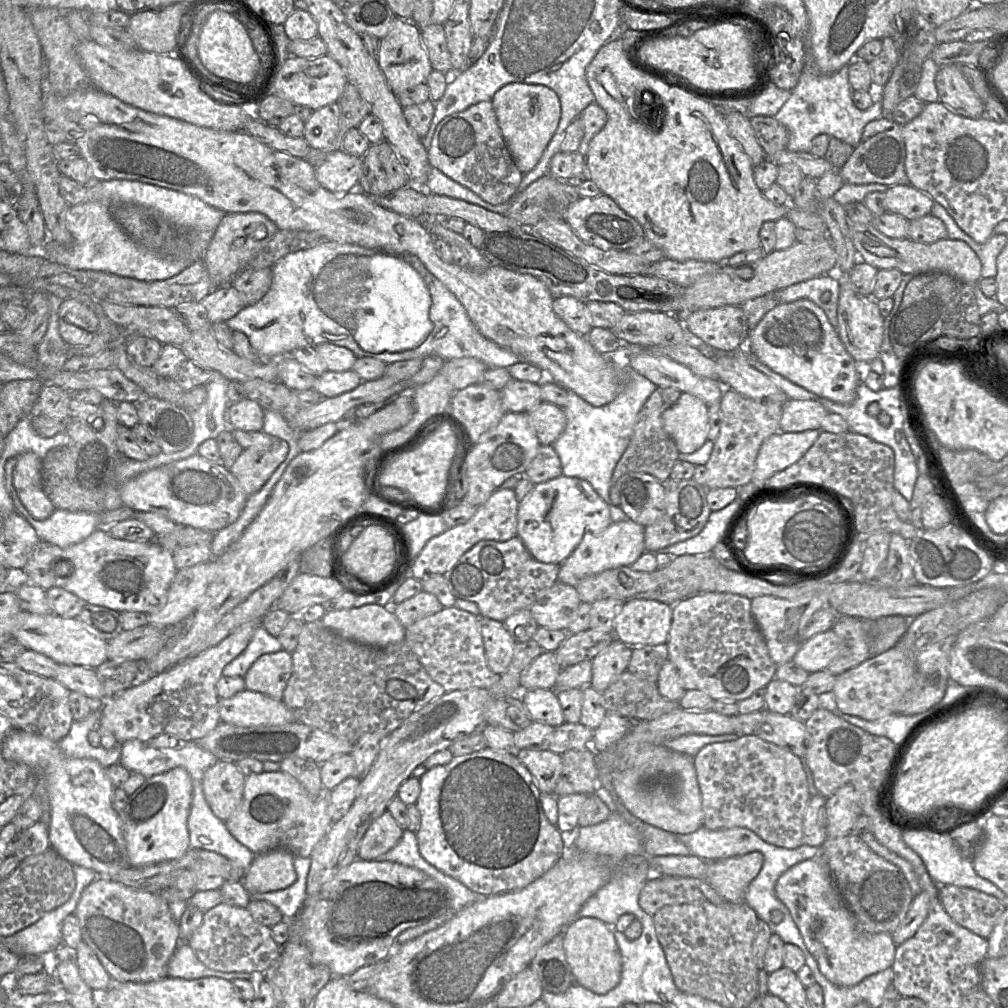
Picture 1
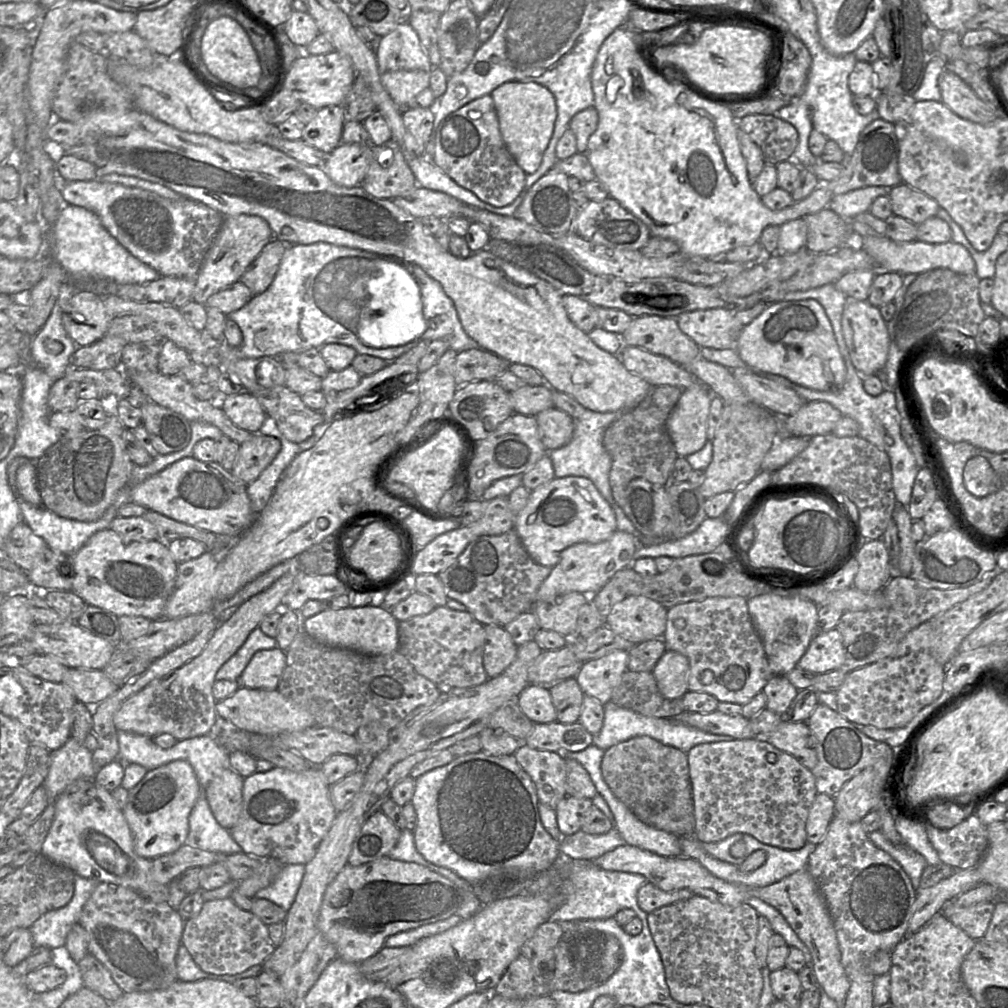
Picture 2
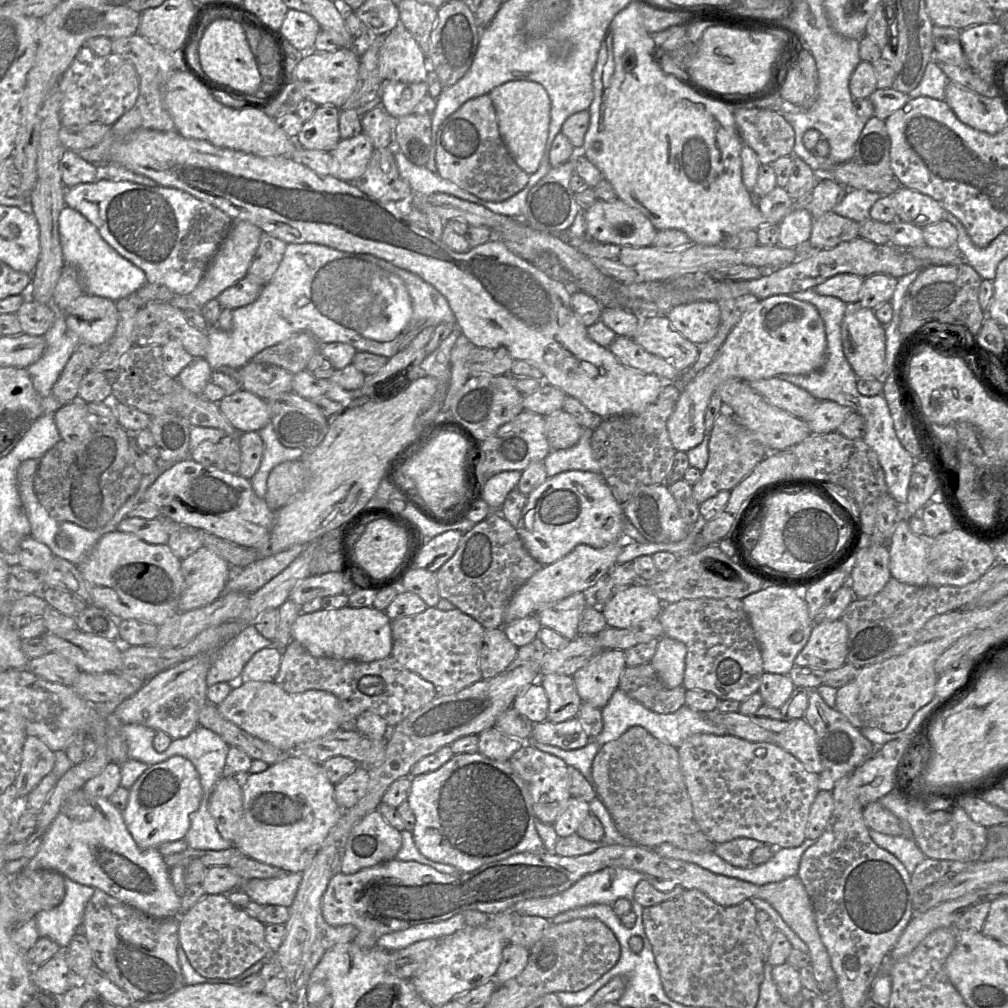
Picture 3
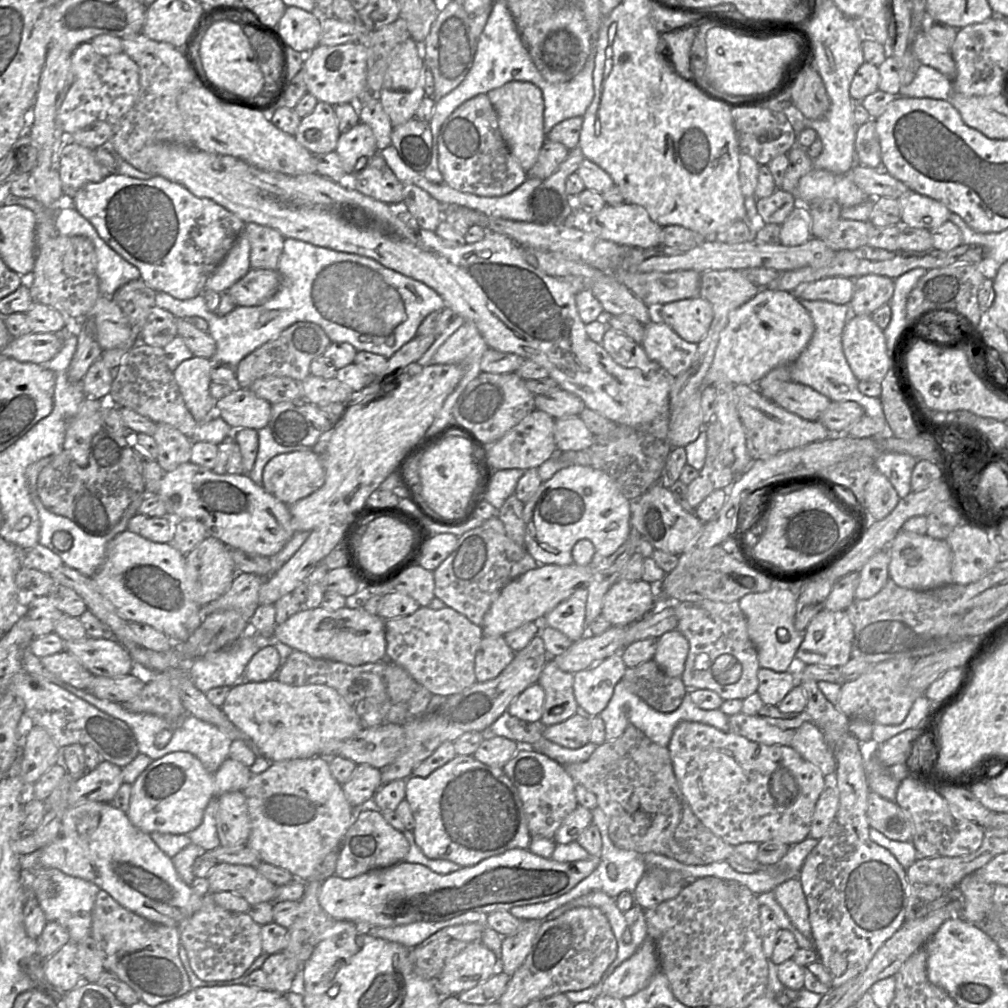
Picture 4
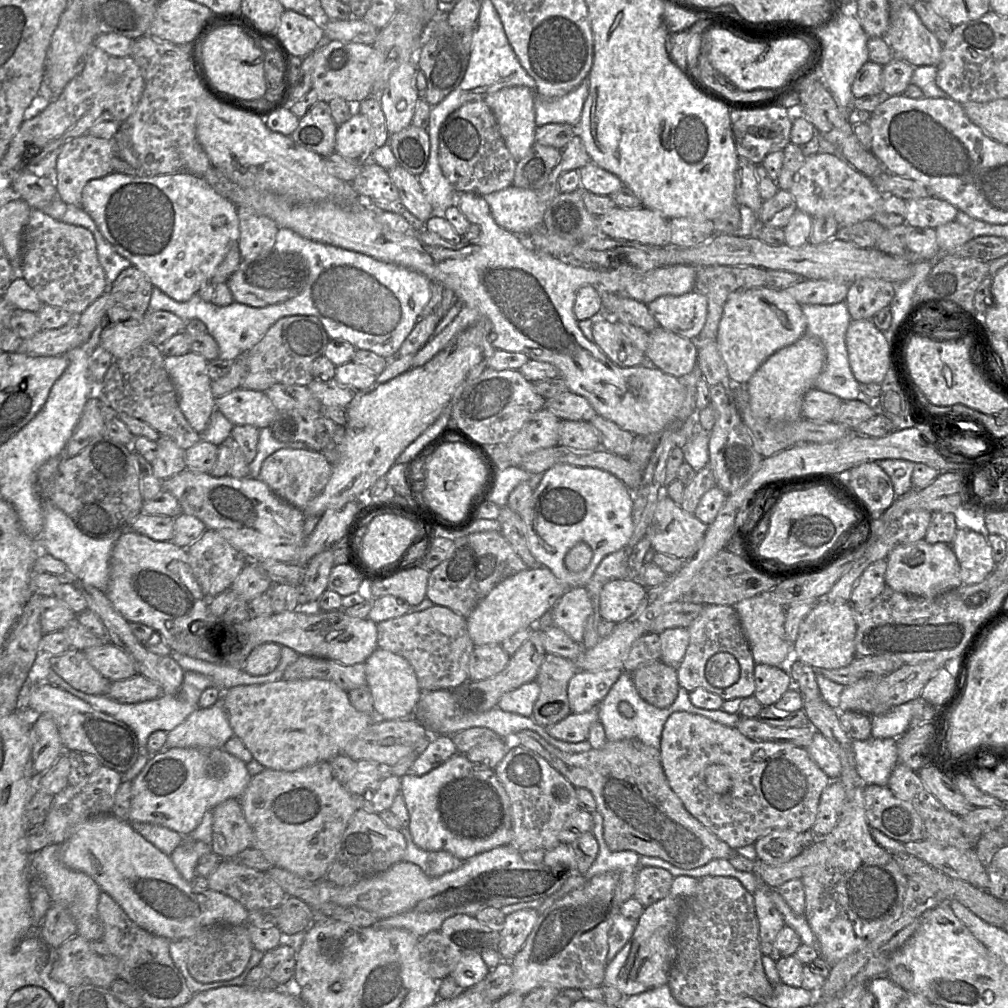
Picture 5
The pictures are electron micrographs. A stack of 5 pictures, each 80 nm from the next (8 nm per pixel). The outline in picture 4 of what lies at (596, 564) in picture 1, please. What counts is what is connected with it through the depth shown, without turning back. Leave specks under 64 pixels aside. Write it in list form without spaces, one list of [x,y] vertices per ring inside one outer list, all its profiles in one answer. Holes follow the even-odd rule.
[[[587,539],[579,540],[572,549],[573,564],[560,566],[555,564],[538,565],[537,568],[527,571],[507,584],[499,596],[491,604],[486,612],[481,626],[484,636],[504,636],[507,633],[519,628],[529,622],[541,622],[543,618],[553,610],[559,603],[570,597],[577,589],[586,588],[595,574],[591,568],[591,562],[595,553],[594,546]]]

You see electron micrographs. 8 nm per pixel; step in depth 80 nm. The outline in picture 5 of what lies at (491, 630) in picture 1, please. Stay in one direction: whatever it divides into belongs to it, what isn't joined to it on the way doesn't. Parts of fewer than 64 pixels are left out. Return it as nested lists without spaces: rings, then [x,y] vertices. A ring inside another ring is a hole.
[[[501,644],[475,646],[469,660],[469,681],[489,679],[508,665],[511,656]]]

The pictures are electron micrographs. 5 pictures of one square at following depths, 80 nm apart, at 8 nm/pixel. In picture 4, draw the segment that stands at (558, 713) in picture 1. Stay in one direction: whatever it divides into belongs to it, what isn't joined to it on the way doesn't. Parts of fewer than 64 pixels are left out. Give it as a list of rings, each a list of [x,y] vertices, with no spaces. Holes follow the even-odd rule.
[[[537,682],[526,688],[508,707],[507,713],[526,722],[539,722],[543,713],[545,691]]]

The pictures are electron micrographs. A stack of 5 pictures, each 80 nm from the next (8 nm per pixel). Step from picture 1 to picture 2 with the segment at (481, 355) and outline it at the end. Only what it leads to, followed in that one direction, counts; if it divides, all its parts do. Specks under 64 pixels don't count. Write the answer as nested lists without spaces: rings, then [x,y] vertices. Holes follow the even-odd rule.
[[[387,256],[387,260],[410,272],[416,282],[422,285],[425,295],[429,294],[429,297],[425,297],[429,315],[426,316],[427,329],[421,336],[421,340],[426,342],[444,340],[449,348],[457,353],[479,348],[477,342],[463,329],[453,301],[446,295],[438,281],[430,277],[417,264],[406,262],[396,256]]]

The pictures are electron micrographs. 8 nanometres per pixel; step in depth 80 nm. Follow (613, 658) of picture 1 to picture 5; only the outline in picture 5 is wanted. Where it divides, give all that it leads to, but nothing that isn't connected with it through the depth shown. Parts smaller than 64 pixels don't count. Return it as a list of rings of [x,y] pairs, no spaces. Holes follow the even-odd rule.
[[[622,666],[594,671],[578,670],[567,688],[571,713],[583,713],[598,706],[622,672]]]

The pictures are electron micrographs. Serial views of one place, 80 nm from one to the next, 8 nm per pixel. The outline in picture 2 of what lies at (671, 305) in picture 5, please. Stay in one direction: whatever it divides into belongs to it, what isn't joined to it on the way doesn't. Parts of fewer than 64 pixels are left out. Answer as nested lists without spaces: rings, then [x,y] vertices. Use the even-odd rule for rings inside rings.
[[[724,308],[694,310],[678,315],[676,322],[680,330],[700,348],[717,350],[735,349],[744,326],[735,318],[735,311]]]

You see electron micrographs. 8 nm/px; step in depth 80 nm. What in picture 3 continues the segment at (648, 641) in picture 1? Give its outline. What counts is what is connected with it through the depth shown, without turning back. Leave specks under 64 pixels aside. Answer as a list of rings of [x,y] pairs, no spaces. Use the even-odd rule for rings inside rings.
[[[641,581],[618,591],[601,607],[608,627],[627,629],[659,617],[664,604]]]

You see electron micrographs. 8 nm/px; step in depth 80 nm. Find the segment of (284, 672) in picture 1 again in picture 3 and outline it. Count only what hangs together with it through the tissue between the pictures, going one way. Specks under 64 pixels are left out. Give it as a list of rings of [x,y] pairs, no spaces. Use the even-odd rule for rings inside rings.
[[[276,648],[257,651],[245,665],[238,682],[272,682],[281,665],[282,654]]]

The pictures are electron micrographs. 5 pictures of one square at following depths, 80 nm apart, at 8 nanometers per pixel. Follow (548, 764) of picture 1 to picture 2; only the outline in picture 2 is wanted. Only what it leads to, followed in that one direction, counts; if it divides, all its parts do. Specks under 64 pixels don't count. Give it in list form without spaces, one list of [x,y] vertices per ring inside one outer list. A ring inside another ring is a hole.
[[[523,742],[514,756],[535,784],[539,803],[556,808],[566,796],[565,758],[556,752],[531,748]]]

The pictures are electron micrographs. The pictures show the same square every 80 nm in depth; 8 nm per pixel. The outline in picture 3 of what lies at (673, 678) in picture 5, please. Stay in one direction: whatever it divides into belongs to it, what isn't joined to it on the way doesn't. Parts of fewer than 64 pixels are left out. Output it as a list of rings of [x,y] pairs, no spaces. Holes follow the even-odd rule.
[[[650,662],[635,667],[626,666],[618,688],[656,713],[674,713],[685,705],[685,687],[667,688]]]

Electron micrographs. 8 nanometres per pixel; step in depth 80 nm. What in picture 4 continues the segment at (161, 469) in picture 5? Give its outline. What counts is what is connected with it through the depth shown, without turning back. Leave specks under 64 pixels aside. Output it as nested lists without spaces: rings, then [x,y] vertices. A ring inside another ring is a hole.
[[[165,423],[156,424],[153,439],[157,446],[155,460],[164,472],[190,461],[192,440]]]

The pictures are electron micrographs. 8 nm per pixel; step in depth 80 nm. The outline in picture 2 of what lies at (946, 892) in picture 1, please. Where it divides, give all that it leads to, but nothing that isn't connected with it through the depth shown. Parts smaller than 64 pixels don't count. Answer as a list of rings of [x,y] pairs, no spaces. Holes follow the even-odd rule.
[[[947,902],[942,913],[974,940],[984,939],[995,909],[994,902],[977,903],[968,907],[955,907]]]

